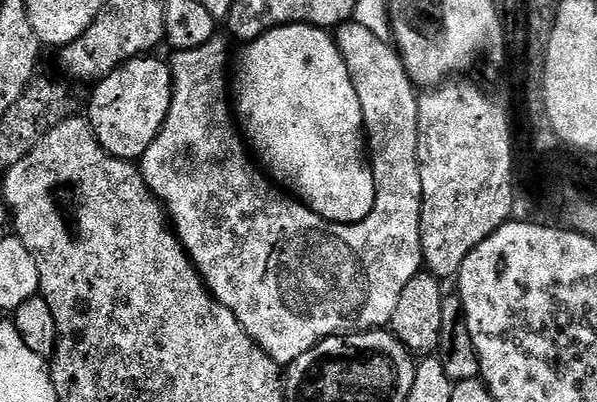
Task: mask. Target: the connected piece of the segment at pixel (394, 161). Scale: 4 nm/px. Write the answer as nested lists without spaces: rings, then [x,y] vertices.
[[[354,19],[339,26],[335,30],[334,40],[342,59],[346,63],[346,71],[350,71],[350,79],[354,83],[354,91],[358,91],[358,103],[362,103],[364,116],[364,132],[366,134],[366,149],[370,154],[370,164],[374,175],[374,207],[366,219],[353,225],[339,225],[333,221],[324,221],[318,214],[312,212],[307,205],[293,199],[287,192],[281,191],[257,166],[246,148],[246,142],[234,120],[234,109],[230,104],[230,61],[228,65],[228,45],[217,35],[210,43],[202,43],[202,47],[194,47],[190,51],[173,52],[170,57],[172,67],[172,102],[168,118],[158,131],[154,143],[139,158],[138,168],[148,189],[156,196],[156,200],[164,206],[168,220],[176,234],[176,238],[184,244],[193,265],[200,273],[200,278],[208,286],[209,293],[218,303],[222,303],[242,323],[242,327],[250,335],[250,339],[258,347],[277,361],[281,367],[292,364],[298,355],[306,355],[318,343],[327,337],[342,337],[346,333],[365,333],[367,329],[382,329],[391,326],[394,307],[398,307],[398,298],[406,288],[406,283],[414,279],[414,275],[422,272],[424,256],[422,255],[422,235],[420,234],[420,216],[422,215],[422,175],[418,163],[418,96],[417,86],[408,78],[399,53],[389,42],[378,39],[376,35],[366,31]]]

